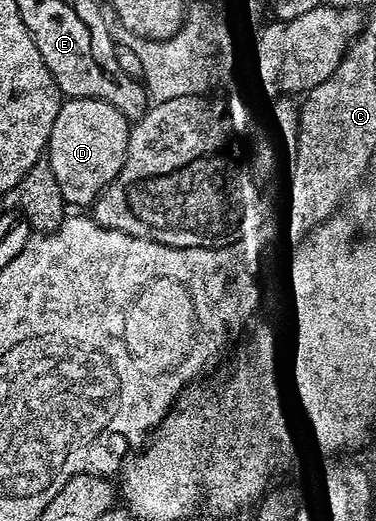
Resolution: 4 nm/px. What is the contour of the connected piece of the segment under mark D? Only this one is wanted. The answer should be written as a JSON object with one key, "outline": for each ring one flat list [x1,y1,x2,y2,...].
{"outline":[[73,97,64,100,59,106,57,115,51,123,47,135,45,150,45,168,55,183,56,191,68,206,90,206,95,198,103,192,104,185,115,175,121,160,121,142,125,137,125,125,119,122,116,106,109,101,98,101,88,97]]}

